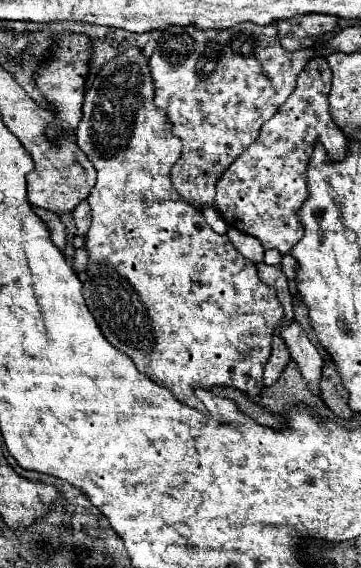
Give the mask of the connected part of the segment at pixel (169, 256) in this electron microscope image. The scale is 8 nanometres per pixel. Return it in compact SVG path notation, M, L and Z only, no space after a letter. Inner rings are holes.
M137 47L125 49L125 53L115 55L89 81L89 87L87 87L87 93L85 93L85 105L83 105L83 119L79 123L77 137L75 137L77 147L87 155L87 159L93 163L93 167L97 171L97 183L91 189L91 195L87 197L87 203L91 207L91 227L85 235L85 251L89 253L89 261L87 261L87 269L85 269L87 279L83 283L83 297L85 297L85 303L89 307L91 315L95 317L101 333L105 335L105 339L115 349L121 349L125 355L129 355L131 361L135 363L135 367L141 373L147 375L158 385L170 389L182 403L204 412L205 407L196 398L195 389L211 391L217 385L233 387L233 389L243 391L251 399L255 399L261 393L261 389L263 389L263 369L265 369L267 359L271 355L273 329L283 319L283 307L277 299L275 289L267 287L259 279L255 263L241 257L241 253L233 247L233 243L229 241L227 235L217 235L207 225L203 213L197 211L193 205L187 205L183 201L183 197L179 197L179 193L175 193L175 189L171 185L171 179L169 179L169 171L181 155L181 141L171 133L171 123L167 121L167 113L153 105L153 95L155 95L153 89L155 87L153 87L151 73L149 73L149 59Z

